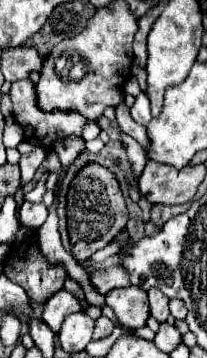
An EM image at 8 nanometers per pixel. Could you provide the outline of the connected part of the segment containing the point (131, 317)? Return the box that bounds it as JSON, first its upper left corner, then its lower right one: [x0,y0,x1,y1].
[105,286,149,328]

